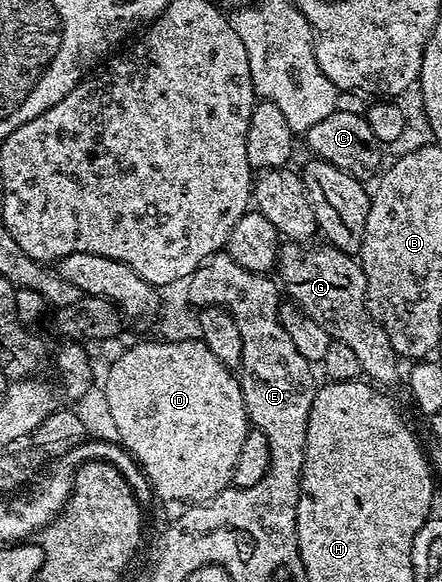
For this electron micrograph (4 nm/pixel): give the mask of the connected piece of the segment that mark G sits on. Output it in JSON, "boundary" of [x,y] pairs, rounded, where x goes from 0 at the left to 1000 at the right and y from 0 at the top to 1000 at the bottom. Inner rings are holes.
{"boundary":[[[652,414],[631,426],[629,479],[649,512],[674,522],[701,552],[719,552],[753,584],[792,593],[808,608],[817,639],[839,656],[864,665],[896,660],[910,648],[910,624],[873,569],[833,534],[824,464],[799,440],[762,424],[706,423]]]}

